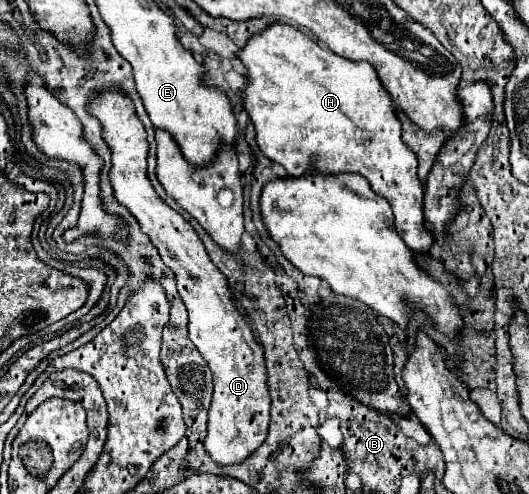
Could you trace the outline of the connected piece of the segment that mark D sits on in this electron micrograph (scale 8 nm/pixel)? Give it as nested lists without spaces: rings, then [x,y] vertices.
[[[111,90],[95,96],[89,112],[103,124],[103,138],[113,152],[113,166],[109,174],[115,198],[137,218],[141,230],[151,238],[163,262],[175,272],[179,296],[189,310],[189,340],[213,372],[215,390],[209,406],[205,450],[221,466],[243,462],[263,444],[269,428],[271,400],[263,348],[257,342],[243,306],[239,306],[239,300],[231,294],[227,280],[211,262],[193,226],[171,206],[167,206],[153,190],[147,178],[147,134],[135,116],[131,100],[125,94]]]

